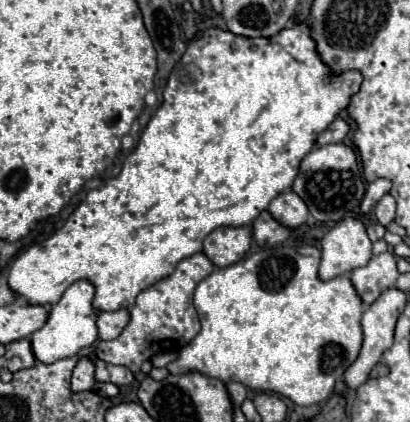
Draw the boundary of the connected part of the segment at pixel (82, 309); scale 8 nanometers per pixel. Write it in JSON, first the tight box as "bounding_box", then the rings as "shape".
{"bounding_box":[29,280,97,364],"shape":[[[79,280],[63,292],[61,300],[55,306],[51,306],[45,326],[41,330],[37,330],[35,334],[31,334],[31,338],[29,338],[33,356],[37,362],[53,364],[61,358],[71,358],[97,342],[97,326],[95,326],[97,312],[91,306],[93,294],[95,294],[95,288],[87,280]]]}

